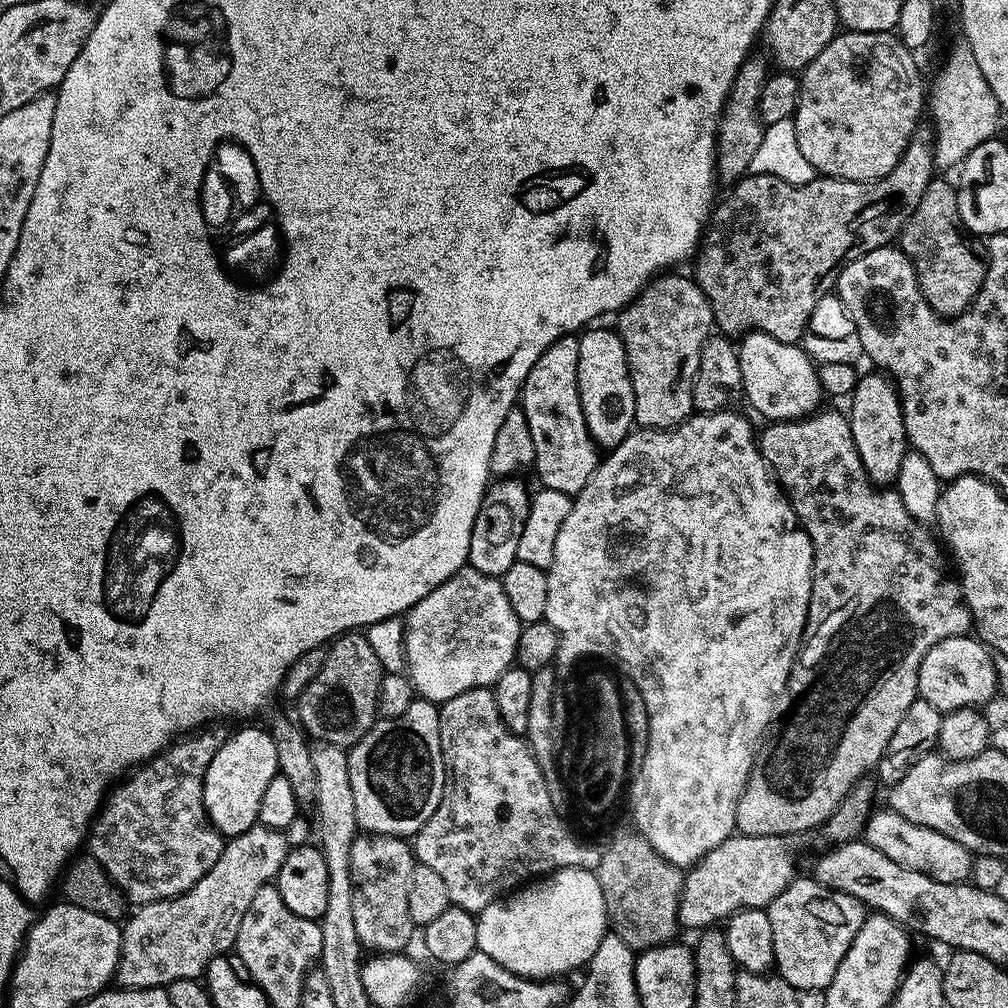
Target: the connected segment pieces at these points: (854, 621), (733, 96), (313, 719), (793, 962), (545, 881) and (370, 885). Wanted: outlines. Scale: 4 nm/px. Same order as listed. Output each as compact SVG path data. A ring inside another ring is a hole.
M817 410L811 416L800 420L778 420L767 425L765 432L758 436L760 453L772 470L772 475L780 482L784 495L792 503L796 517L812 540L814 550L814 566L812 567L812 589L810 590L810 606L808 607L808 626L801 645L792 664L792 673L788 679L787 695L793 696L788 713L760 741L752 769L748 775L746 786L738 798L736 811L736 832L741 836L791 836L805 834L811 828L819 829L836 807L848 797L848 793L857 783L865 779L868 771L875 769L884 756L890 737L894 735L898 722L902 722L906 710L918 698L918 670L922 666L922 658L938 642L955 636L967 636L973 631L972 612L964 601L964 589L961 588L957 573L950 567L949 557L935 535L931 536L929 525L920 523L906 510L899 492L888 486L877 486L866 474L862 466L862 458L858 458L858 446L854 446L854 434L850 430L847 415L841 412L824 412Z
M750 56L744 60L724 104L724 114L716 131L716 171L721 181L735 182L741 176L749 175L754 154L762 143L766 125L760 118L761 90L770 75L767 59L762 58Z
M353 630L336 637L335 640L331 641L328 657L324 659L324 665L318 678L314 678L314 682L310 682L310 686L306 686L306 690L300 695L299 700L295 701L294 708L300 715L301 725L299 724L299 727L313 741L333 744L345 750L351 748L371 730L378 719L376 707L378 706L381 675L382 669L378 662L378 654L374 654L367 635Z
M797 878L793 880L767 909L770 918L770 930L774 934L774 954L776 955L775 971L783 978L791 988L806 991L818 991L830 986L834 978L834 970L838 970L838 962L850 950L850 942L854 942L854 934L862 930L862 922L866 915L863 904L858 902L850 894L842 894L833 888L822 886L815 878Z
M563 868L557 872L550 872L547 876L533 879L531 882L509 892L507 896L502 896L499 900L490 902L490 906L486 906L486 910L482 910L476 916L476 925L478 926L478 942L476 947L479 952L494 958L494 962L498 962L498 966L523 976L525 980L539 981L564 978L567 977L567 972L572 972L575 968L583 969L590 962L590 958L594 958L594 950L598 950L598 942L602 942L602 938L610 928L606 902L602 898L602 886L598 882L595 871L591 868Z
M357 835L350 852L354 886L354 926L361 945L372 954L400 954L412 940L410 878L418 861L411 843L399 836Z

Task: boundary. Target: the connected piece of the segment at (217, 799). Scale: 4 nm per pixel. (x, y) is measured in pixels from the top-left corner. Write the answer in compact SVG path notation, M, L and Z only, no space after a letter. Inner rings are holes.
M244 728L233 736L229 735L206 770L204 805L208 811L209 823L225 838L253 828L260 819L258 806L262 806L262 794L266 794L266 786L270 786L279 772L278 746L271 731Z

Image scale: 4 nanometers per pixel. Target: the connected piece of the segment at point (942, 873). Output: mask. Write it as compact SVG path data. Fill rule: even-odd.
M891 810L873 811L864 825L863 839L874 846L874 850L882 850L886 858L898 862L910 870L918 870L918 874L926 874L938 882L947 884L965 883L972 875L973 853L969 852L962 842L954 842L954 838L946 838L946 834L938 834L938 830L930 830L926 826L918 826L902 814Z

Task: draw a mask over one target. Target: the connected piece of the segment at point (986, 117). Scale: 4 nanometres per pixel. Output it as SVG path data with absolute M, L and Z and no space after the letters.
M966 42L959 43L949 50L944 65L936 72L936 81L930 84L930 116L932 112L931 123L936 137L934 158L936 168L940 170L955 169L966 158L966 154L970 154L970 150L993 139L1002 119L998 98L994 98L990 82L986 82L982 70L978 70L978 62L970 46Z

